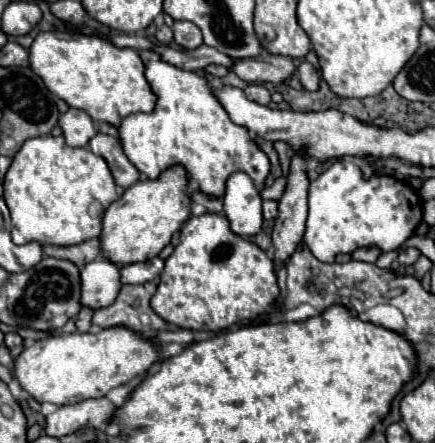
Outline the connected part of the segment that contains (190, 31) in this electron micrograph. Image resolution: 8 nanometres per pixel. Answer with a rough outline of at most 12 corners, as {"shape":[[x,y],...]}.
{"shape":[[185,20],[175,22],[175,44],[195,50],[203,44],[201,30]]}

